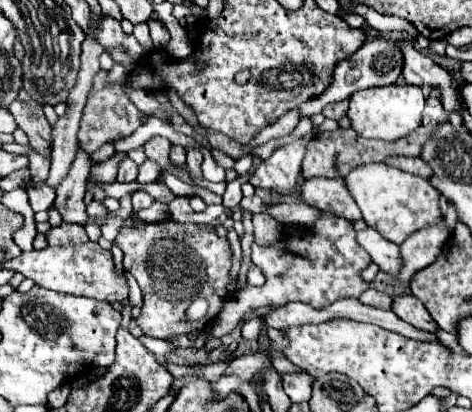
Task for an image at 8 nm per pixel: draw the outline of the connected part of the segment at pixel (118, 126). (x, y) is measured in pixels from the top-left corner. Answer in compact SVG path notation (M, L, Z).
M102 70L94 78L94 90L88 98L88 104L84 108L80 130L78 130L78 146L92 154L96 148L100 148L104 142L112 142L114 138L126 138L140 126L140 110L128 100L124 86L106 86L106 72Z

